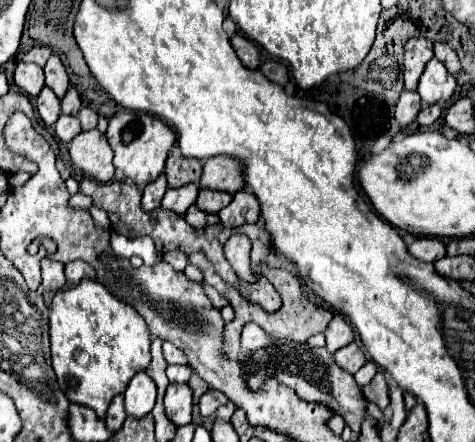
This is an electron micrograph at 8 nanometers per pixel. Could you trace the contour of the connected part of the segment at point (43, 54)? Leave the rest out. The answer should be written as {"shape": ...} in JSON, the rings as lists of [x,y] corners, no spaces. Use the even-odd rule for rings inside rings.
{"shape":[[[37,44],[37,46],[33,46],[29,52],[23,54],[23,62],[35,62],[35,64],[39,64],[39,66],[45,66],[45,62],[47,62],[47,58],[49,58],[51,54],[53,54],[51,48]]]}

